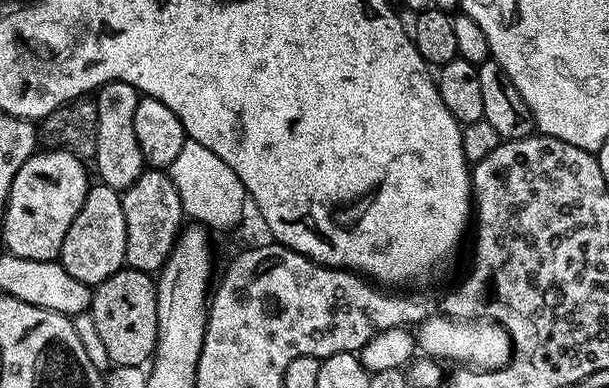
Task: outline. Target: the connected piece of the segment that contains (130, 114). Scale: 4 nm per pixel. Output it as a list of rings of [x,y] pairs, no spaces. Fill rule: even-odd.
[[[121,80],[101,84],[94,96],[98,110],[94,165],[96,164],[96,172],[100,175],[97,176],[99,183],[117,190],[129,188],[146,171],[138,138],[134,138],[134,110],[138,110],[141,98],[141,93],[134,86]]]

